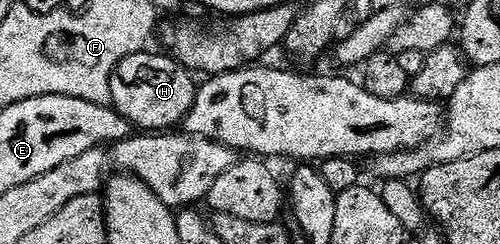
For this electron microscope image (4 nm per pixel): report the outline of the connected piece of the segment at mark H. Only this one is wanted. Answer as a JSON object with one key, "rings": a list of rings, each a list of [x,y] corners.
{"rings":[[[163,52],[151,53],[131,54],[117,64],[111,77],[110,105],[132,127],[140,126],[138,129],[143,132],[163,132],[186,119],[195,102],[197,82],[192,71],[174,58]]]}

